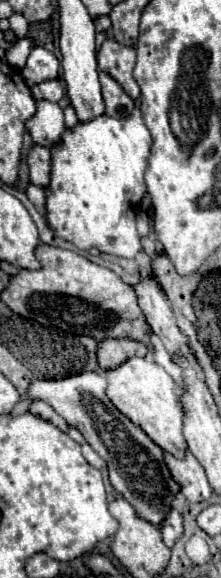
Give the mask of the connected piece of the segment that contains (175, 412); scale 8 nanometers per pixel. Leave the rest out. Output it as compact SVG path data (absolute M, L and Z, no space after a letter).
M150 356L126 360L120 368L102 374L108 380L106 392L112 404L124 416L128 416L136 426L140 426L164 452L176 458L184 458L188 444L182 434L182 424L184 424L184 408L180 404L182 388L174 382L174 378L162 366L158 366Z

